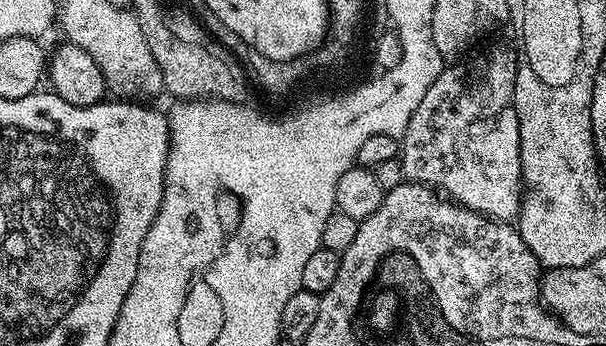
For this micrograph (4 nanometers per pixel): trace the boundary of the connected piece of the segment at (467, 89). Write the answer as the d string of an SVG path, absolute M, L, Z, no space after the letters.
M487 48L476 56L468 55L458 62L451 62L439 73L437 82L425 90L425 98L421 98L421 106L413 110L413 118L409 118L409 126L401 137L401 159L403 161L403 175L412 184L428 184L436 192L447 197L448 200L460 204L474 212L480 212L491 220L515 222L519 219L519 211L523 207L525 185L523 182L521 160L521 132L518 130L517 110L514 108L514 82L517 78L519 60L517 52L511 48Z

